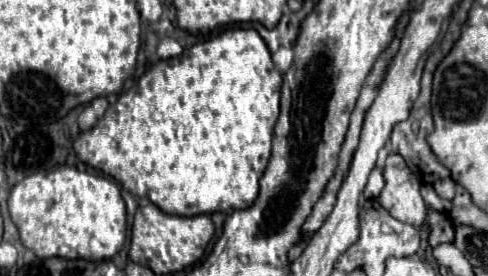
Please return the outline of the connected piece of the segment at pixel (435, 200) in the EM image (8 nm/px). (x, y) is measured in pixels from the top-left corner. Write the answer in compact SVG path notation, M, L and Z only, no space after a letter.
M422 184L420 188L421 195L428 207L437 211L450 211L452 201L440 198L432 185Z

